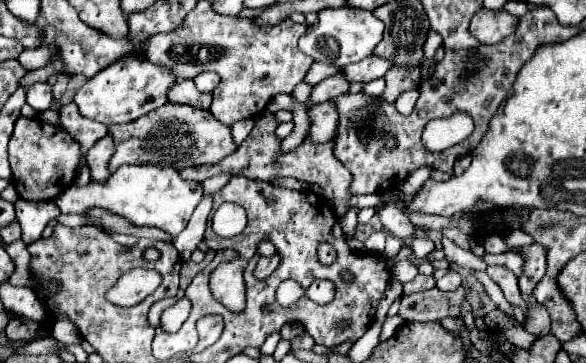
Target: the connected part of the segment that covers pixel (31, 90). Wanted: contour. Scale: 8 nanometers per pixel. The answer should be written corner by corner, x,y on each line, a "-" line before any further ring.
33,84
27,88
27,104
31,108
35,108
35,112
43,112
51,106
53,100
52,85
47,84

